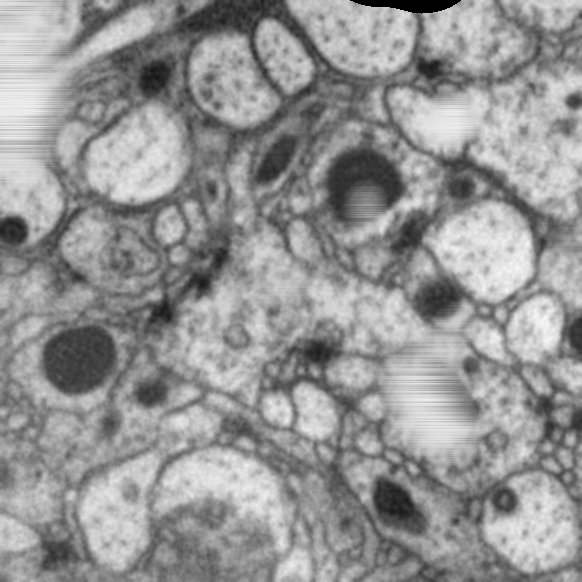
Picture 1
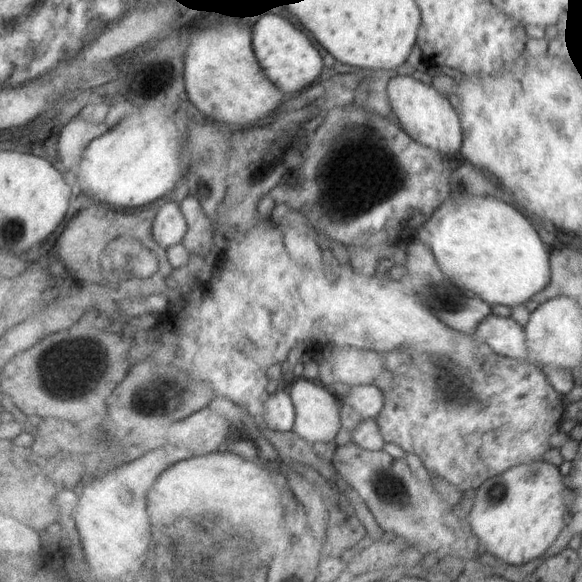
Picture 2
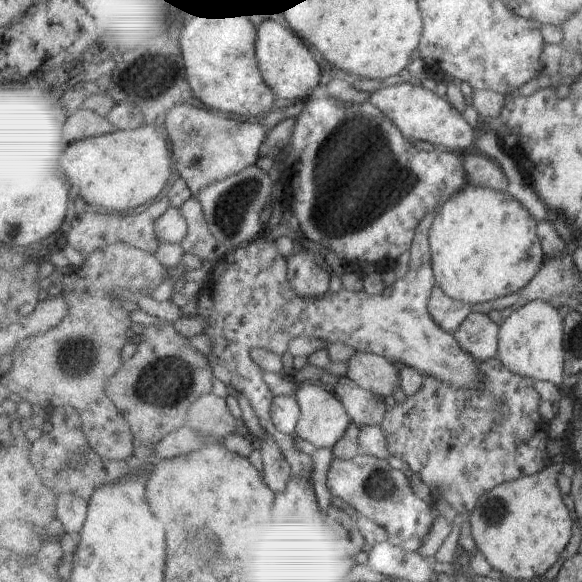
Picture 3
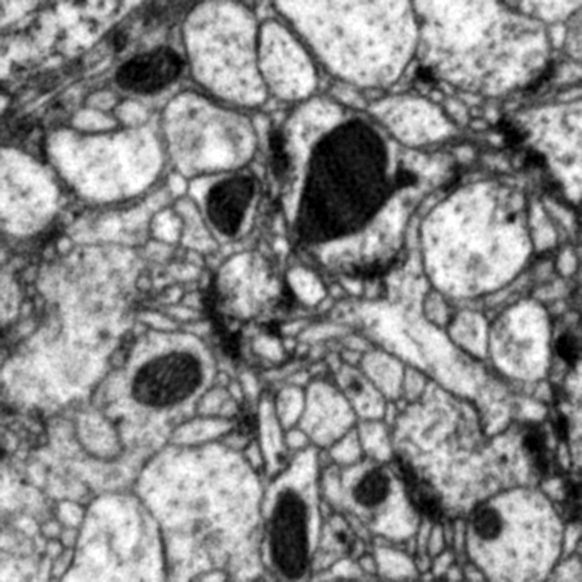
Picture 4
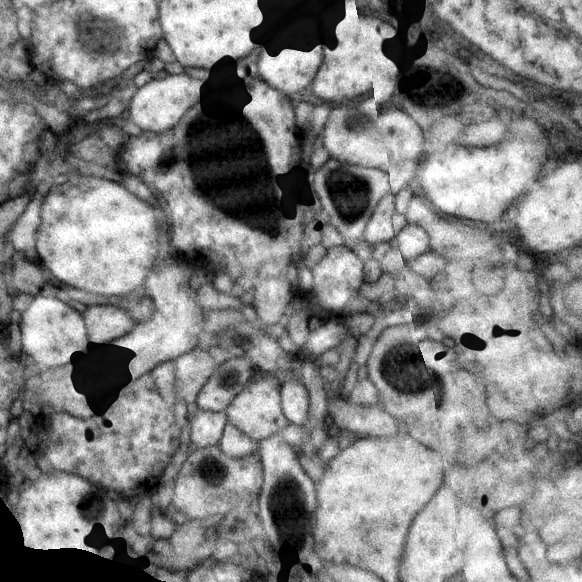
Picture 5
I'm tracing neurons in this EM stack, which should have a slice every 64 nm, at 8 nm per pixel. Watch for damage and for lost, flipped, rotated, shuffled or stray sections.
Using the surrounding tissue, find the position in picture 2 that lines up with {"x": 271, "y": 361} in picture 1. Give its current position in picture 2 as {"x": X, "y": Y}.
{"x": 272, "y": 364}

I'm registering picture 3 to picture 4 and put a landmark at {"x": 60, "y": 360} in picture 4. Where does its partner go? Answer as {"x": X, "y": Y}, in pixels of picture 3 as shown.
{"x": 71, "y": 348}

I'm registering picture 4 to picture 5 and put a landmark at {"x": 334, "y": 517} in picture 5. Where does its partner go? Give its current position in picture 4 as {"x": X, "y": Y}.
{"x": 239, "y": 521}

